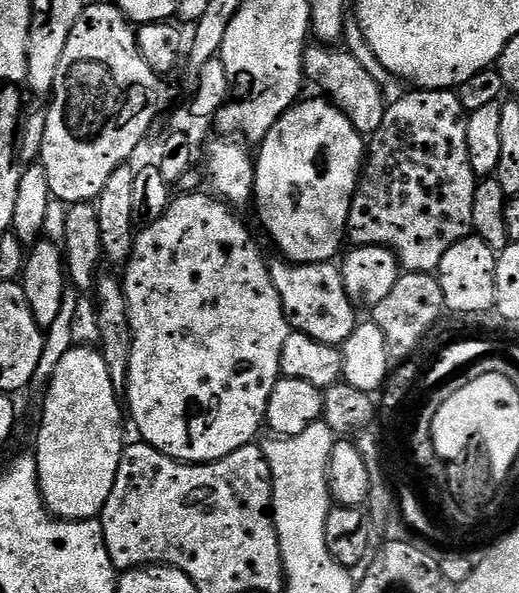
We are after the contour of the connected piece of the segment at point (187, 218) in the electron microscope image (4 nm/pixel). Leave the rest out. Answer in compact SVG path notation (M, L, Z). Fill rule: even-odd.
M203 191L176 196L165 211L165 215L157 219L157 223L144 225L138 230L130 260L125 265L127 274L122 274L121 277L124 295L127 296L133 335L133 351L129 359L129 375L125 390L125 405L129 410L130 420L131 417L135 420L135 425L143 436L140 438L146 444L184 463L219 461L222 457L233 455L233 451L256 440L259 428L262 430L267 420L267 408L269 397L273 395L273 387L277 387L281 379L281 349L285 347L285 339L289 339L289 335L293 332L283 310L281 295L277 295L277 287L273 287L268 258L263 258L258 243L251 238L250 231L243 226L242 219L235 213L238 212L226 201L214 195L206 197Z

